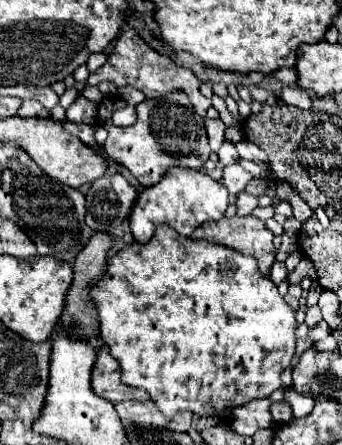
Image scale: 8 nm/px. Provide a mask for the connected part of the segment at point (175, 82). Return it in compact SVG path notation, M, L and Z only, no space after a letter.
M123 27L121 35L117 37L113 51L109 53L107 61L103 67L99 67L95 71L95 85L101 81L111 81L117 87L135 87L139 91L143 91L149 99L159 99L163 95L167 95L169 91L185 91L187 97L191 99L191 105L195 107L195 113L199 113L201 117L205 117L207 109L211 107L211 99L205 99L199 93L199 79L193 75L191 69L179 67L175 65L171 59L159 55L157 51L153 51L131 27Z

